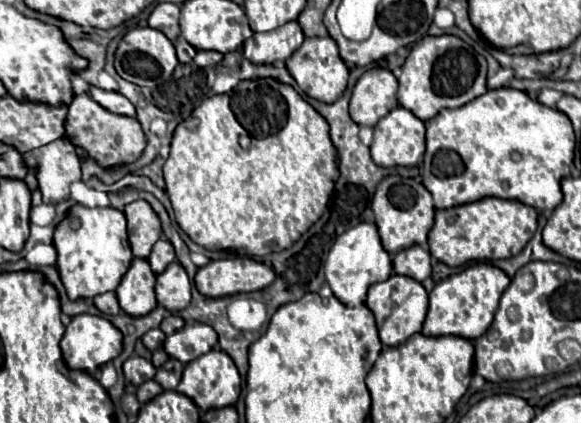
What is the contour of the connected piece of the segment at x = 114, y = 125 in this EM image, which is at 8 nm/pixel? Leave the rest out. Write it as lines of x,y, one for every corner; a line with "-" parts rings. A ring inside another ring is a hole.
75,94
65,118
65,138
73,146
83,148
83,152
105,170
117,170
119,166
131,164
145,150
145,134
135,118
111,114
109,110
103,110
103,106
99,106
87,94

